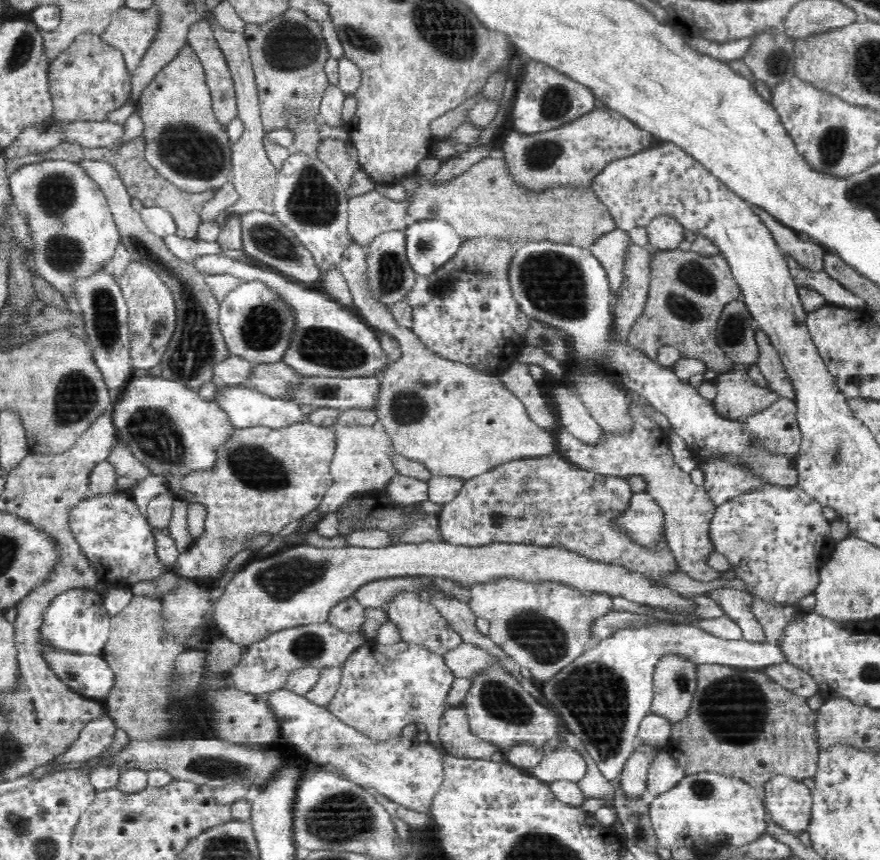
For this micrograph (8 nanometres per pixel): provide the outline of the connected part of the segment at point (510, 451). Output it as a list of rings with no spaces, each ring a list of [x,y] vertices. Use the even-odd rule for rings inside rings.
[[[354,240],[350,241],[342,253],[339,267],[351,292],[356,314],[371,327],[374,326],[393,336],[401,348],[400,360],[392,361],[392,364],[384,370],[382,377],[379,377],[380,398],[372,408],[378,417],[378,425],[386,428],[392,436],[398,455],[424,464],[432,475],[466,480],[480,477],[482,473],[488,473],[492,469],[498,469],[505,462],[541,459],[556,454],[558,446],[555,436],[533,423],[522,401],[505,387],[499,375],[486,374],[474,367],[448,361],[432,353],[412,329],[401,327],[396,323],[390,307],[381,306],[371,298],[365,284],[365,246],[359,245]]]

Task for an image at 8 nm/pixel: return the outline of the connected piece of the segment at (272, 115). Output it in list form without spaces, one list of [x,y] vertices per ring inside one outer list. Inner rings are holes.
[[[291,8],[281,16],[264,24],[246,23],[242,33],[245,35],[245,41],[249,47],[263,129],[266,132],[272,131],[275,127],[285,124],[283,112],[288,107],[296,107],[302,113],[310,116],[318,113],[326,87],[330,85],[324,65],[326,60],[331,57],[319,21],[312,20],[306,13]]]

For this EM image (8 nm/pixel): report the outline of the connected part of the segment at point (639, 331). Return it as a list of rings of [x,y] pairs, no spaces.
[[[685,246],[658,251],[651,260],[649,295],[644,310],[630,327],[627,346],[658,363],[658,349],[672,345],[684,357],[702,358],[707,368],[714,370],[718,368],[718,360],[724,356],[717,343],[717,322],[723,308],[737,299],[741,299],[741,290],[722,254],[702,255],[685,249]]]

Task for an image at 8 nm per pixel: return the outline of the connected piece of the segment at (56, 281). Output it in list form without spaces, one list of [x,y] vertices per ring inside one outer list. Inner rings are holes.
[[[66,160],[24,164],[9,176],[9,187],[13,204],[28,223],[33,242],[31,263],[37,274],[56,287],[65,300],[73,301],[74,282],[109,265],[120,243],[105,194],[79,163]]]

